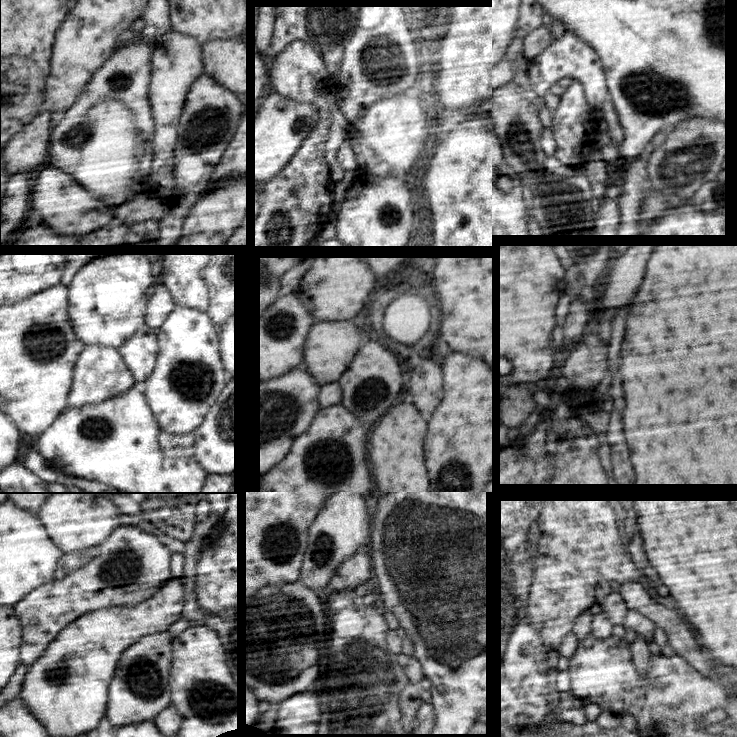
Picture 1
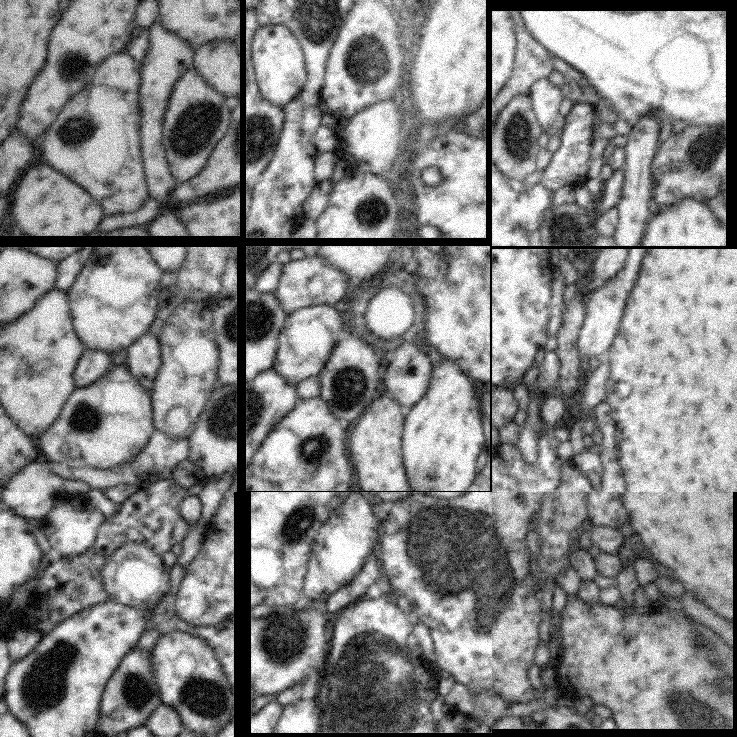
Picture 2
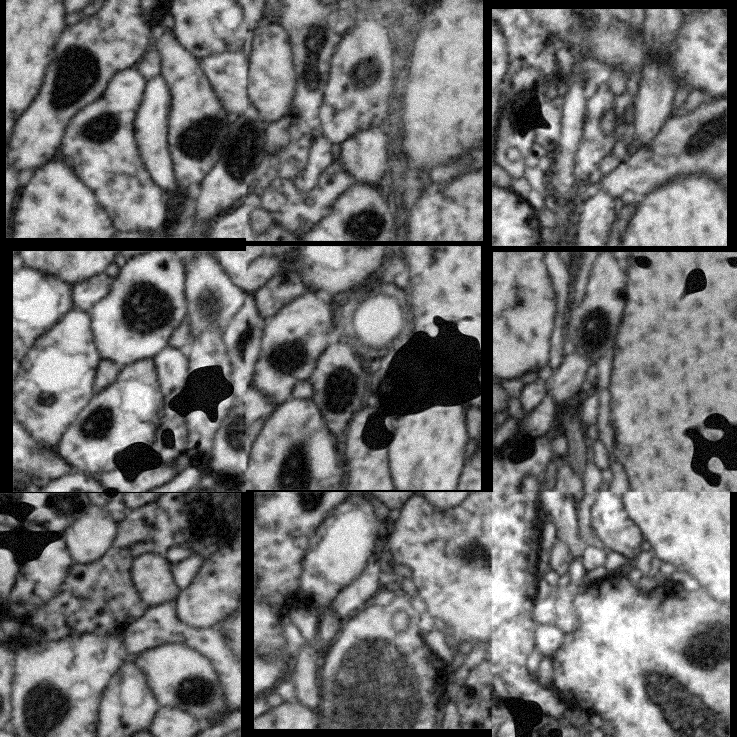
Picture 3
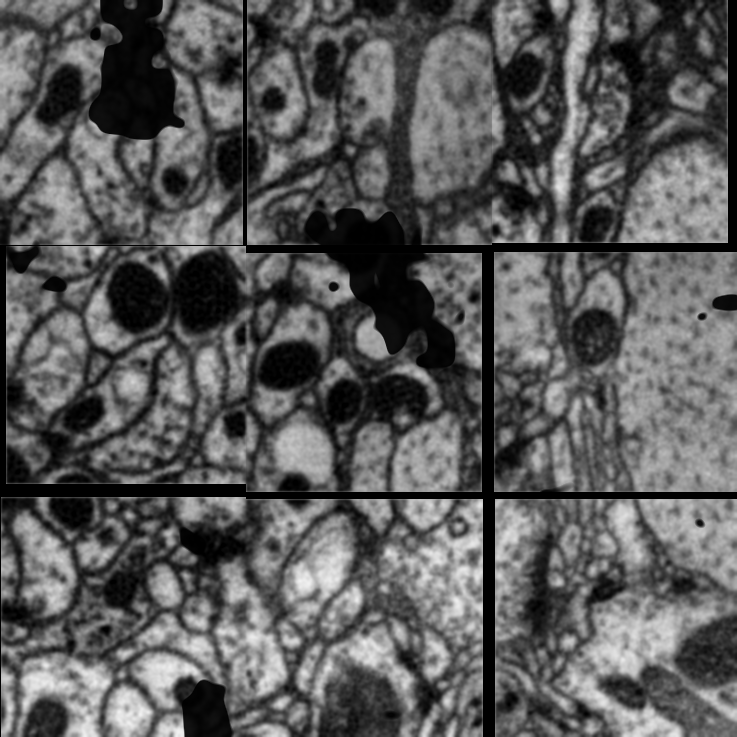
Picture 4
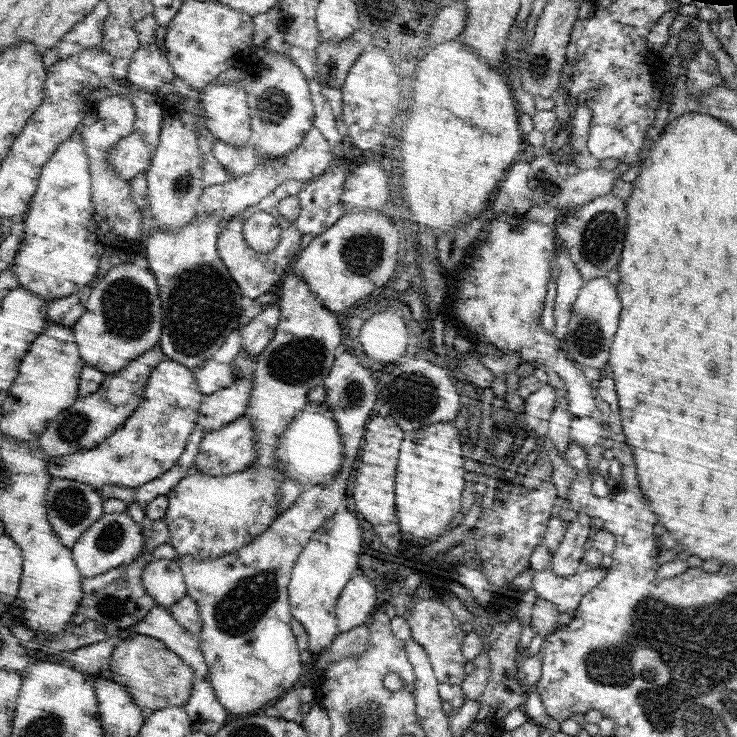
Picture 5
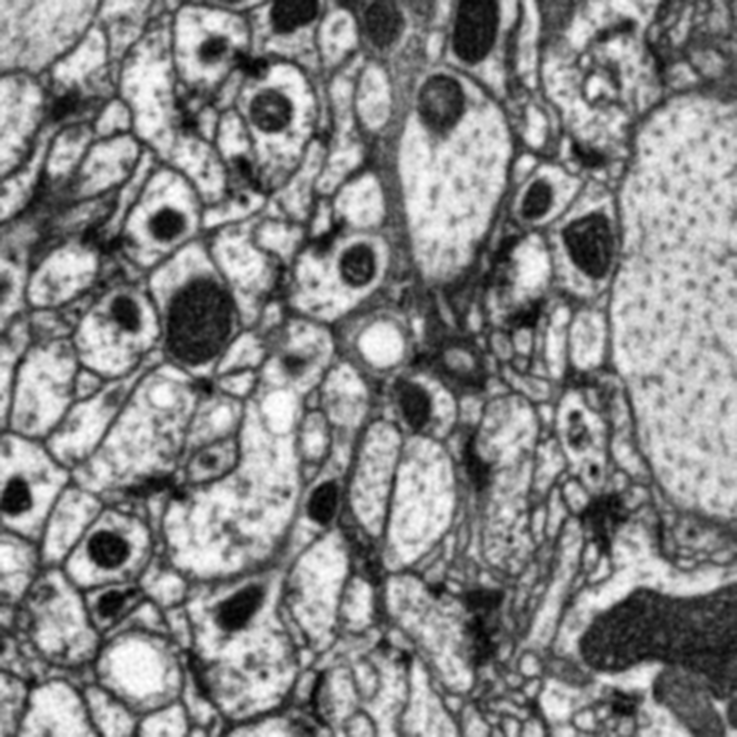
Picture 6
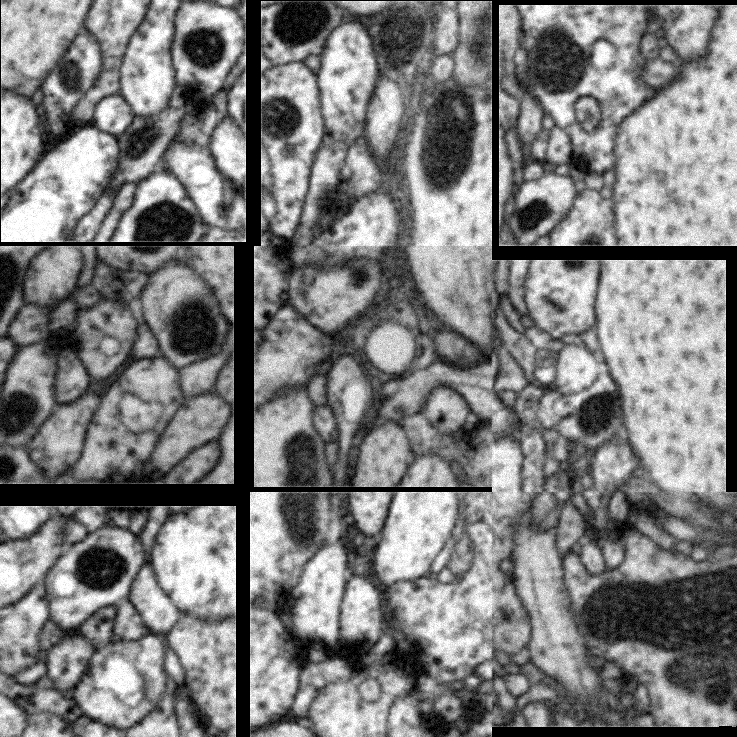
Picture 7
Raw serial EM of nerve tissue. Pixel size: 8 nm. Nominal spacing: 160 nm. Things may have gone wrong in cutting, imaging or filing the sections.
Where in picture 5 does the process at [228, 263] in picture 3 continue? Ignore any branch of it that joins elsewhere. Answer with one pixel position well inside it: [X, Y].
[257, 273]

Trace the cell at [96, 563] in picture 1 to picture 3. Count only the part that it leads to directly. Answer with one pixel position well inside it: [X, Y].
[153, 575]

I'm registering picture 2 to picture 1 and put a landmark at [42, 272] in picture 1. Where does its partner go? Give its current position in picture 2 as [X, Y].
[46, 264]

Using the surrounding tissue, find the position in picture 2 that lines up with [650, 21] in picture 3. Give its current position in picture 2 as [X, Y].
[650, 23]

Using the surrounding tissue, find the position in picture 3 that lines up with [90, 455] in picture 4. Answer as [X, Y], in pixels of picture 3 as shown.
[96, 468]

